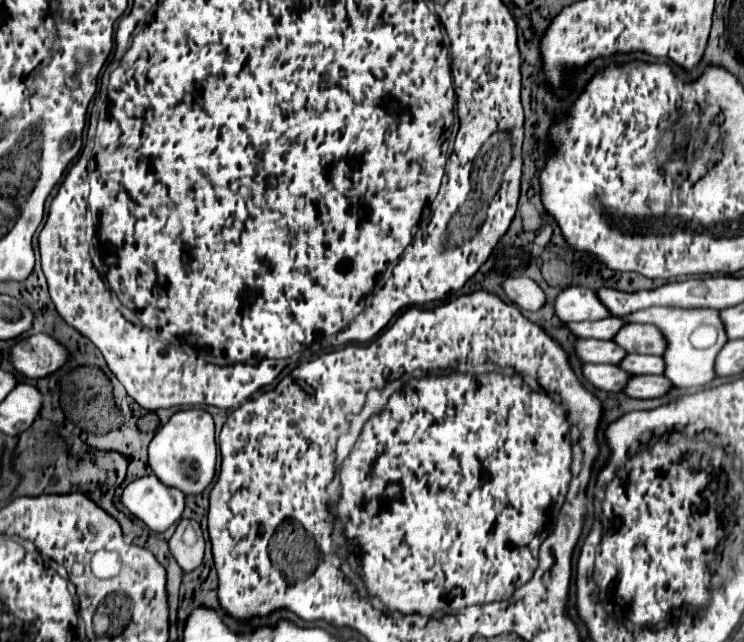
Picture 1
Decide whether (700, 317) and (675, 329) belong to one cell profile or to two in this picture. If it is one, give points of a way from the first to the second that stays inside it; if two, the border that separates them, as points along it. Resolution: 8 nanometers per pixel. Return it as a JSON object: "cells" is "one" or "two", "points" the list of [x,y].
{"cells":"one","points":[[688,325]]}

